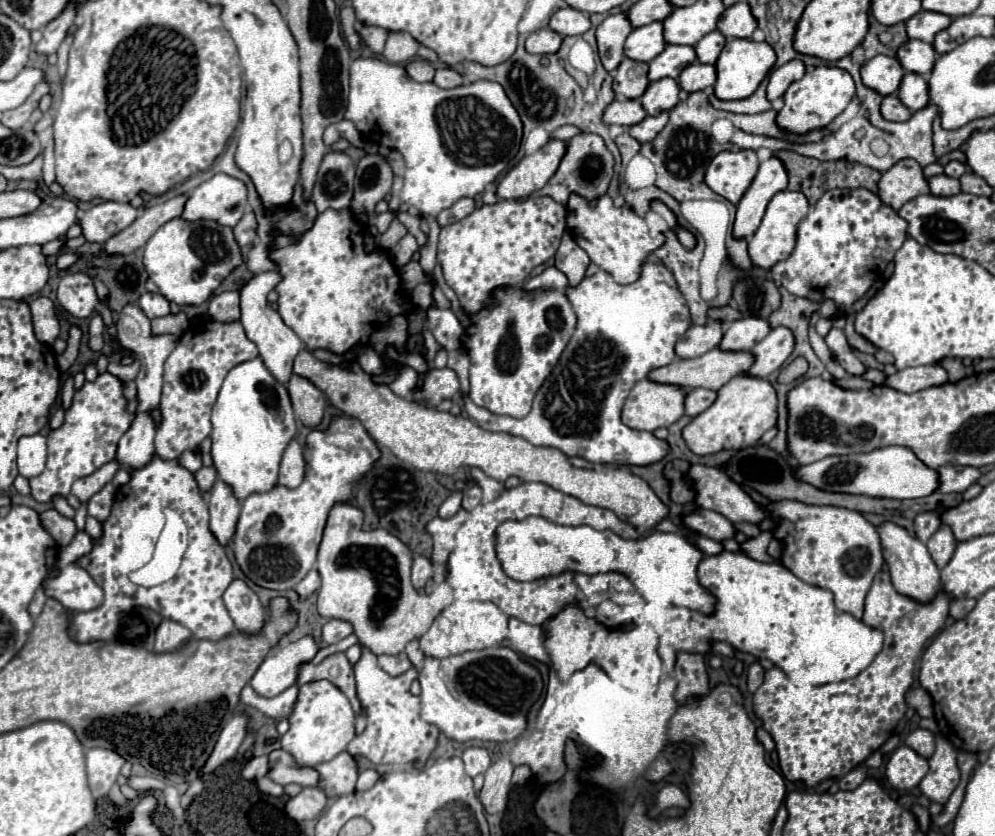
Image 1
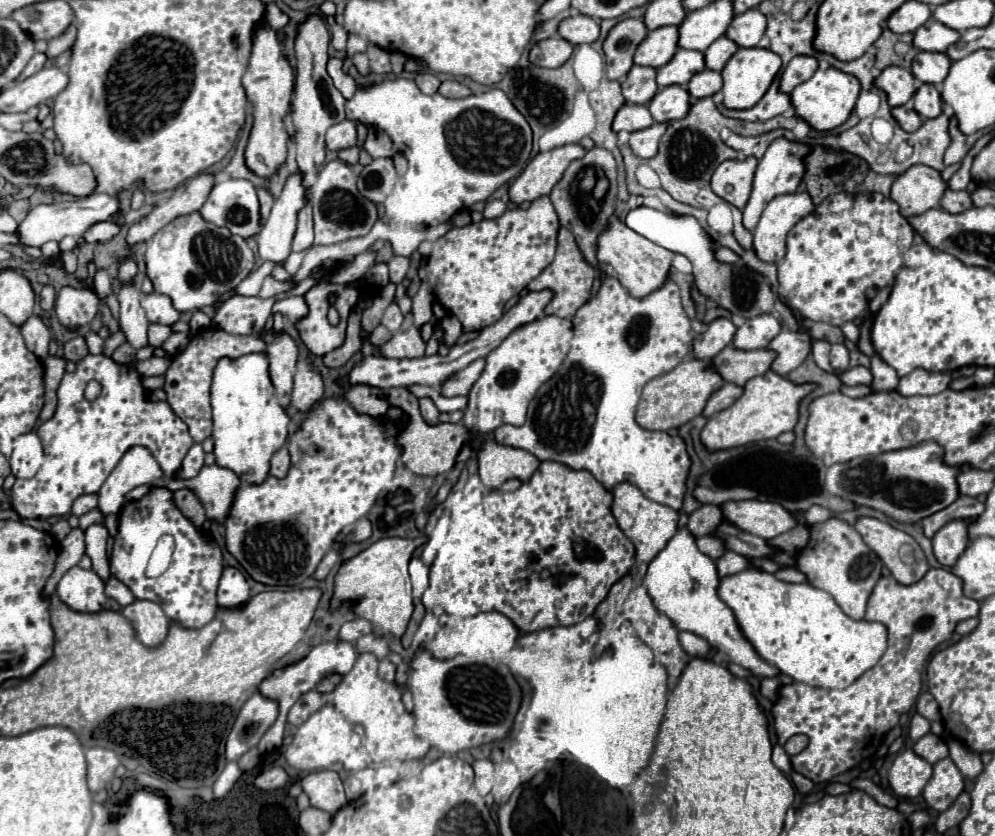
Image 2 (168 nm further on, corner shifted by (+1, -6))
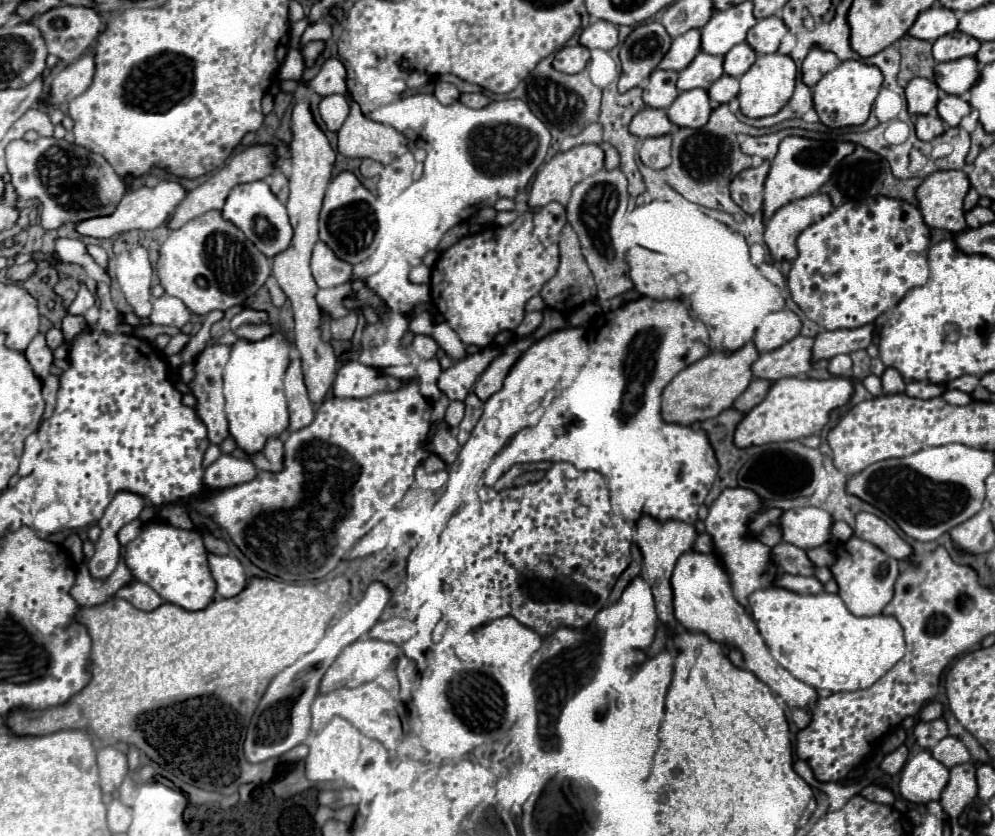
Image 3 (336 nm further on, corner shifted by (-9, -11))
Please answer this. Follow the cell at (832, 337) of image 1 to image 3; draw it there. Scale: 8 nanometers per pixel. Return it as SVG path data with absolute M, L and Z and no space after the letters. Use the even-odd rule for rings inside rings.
M836 355L836 357L830 359L830 363L828 363L828 371L830 371L832 375L846 375L846 373L850 373L850 369L852 369L852 359L850 359L850 355Z

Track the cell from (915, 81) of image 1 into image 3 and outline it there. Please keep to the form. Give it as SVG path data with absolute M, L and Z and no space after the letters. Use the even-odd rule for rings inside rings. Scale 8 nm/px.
M942 95L940 101L938 101L938 107L936 107L940 119L944 123L948 123L950 127L958 127L960 125L960 119L970 115L972 107L970 103L964 99L964 97L958 97L958 95Z

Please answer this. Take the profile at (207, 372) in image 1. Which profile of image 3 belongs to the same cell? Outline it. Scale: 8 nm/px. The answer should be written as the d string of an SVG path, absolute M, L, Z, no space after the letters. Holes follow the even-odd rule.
M210 345L204 349L196 363L196 377L190 383L194 397L198 399L196 411L208 429L208 439L220 445L228 437L228 419L224 413L222 395L222 371L228 361L228 345Z

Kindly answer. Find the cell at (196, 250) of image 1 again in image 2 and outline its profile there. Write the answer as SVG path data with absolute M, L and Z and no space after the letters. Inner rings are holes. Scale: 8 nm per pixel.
M198 212L172 220L158 234L154 234L152 240L148 240L146 274L152 280L154 290L158 294L172 298L172 306L176 306L178 312L194 312L214 304L220 294L236 288L250 274L252 268L254 268L254 252L250 250L248 242L240 236L234 236L228 228L218 228L212 222L206 222Z

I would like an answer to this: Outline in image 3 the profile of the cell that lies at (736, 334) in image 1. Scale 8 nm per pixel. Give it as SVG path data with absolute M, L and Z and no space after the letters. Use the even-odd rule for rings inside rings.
M788 309L770 313L764 317L762 325L758 327L754 345L758 347L760 353L778 349L784 343L788 343L790 339L794 339L800 333L800 329L802 329L802 323L796 313L792 313Z

